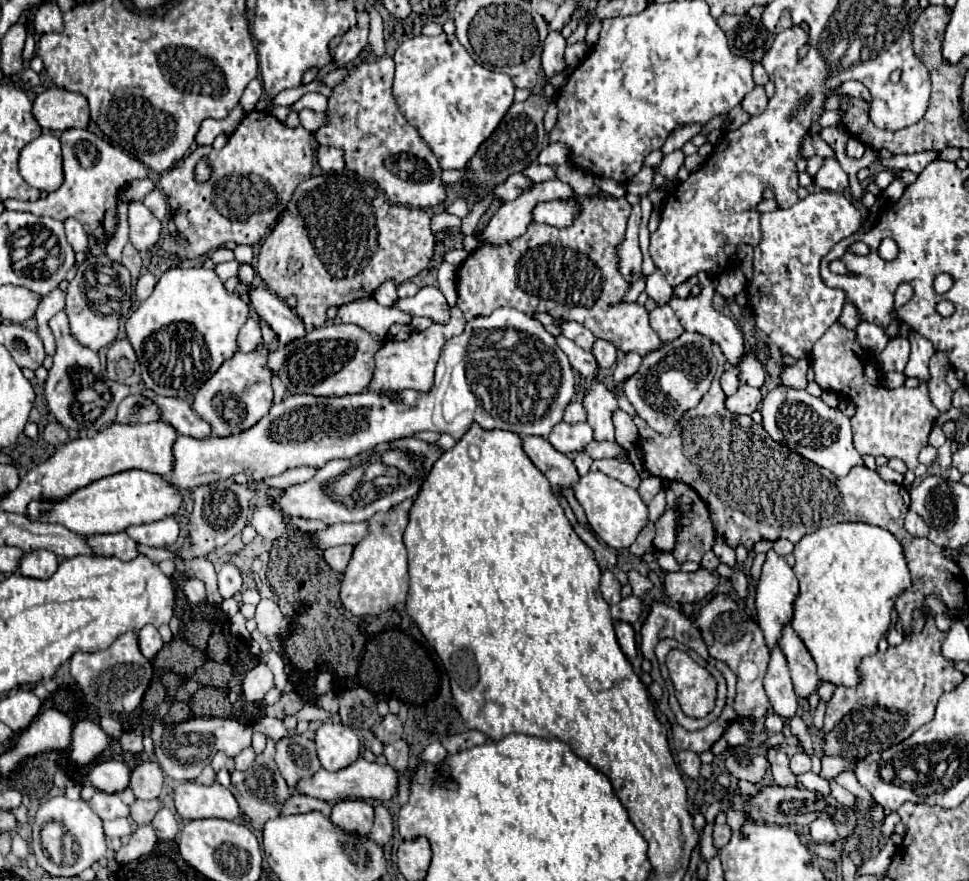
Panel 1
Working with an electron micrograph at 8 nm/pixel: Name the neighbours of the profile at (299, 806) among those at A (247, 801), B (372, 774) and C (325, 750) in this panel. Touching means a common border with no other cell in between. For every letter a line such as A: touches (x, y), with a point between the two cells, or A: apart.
A: touches (283, 803)
B: touches (311, 797)
C: apart

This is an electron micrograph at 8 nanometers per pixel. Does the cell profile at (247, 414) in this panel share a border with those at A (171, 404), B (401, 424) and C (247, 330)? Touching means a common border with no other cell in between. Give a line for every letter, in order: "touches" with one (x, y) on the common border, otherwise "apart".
A: touches (201, 417)
B: touches (244, 429)
C: touches (249, 350)

